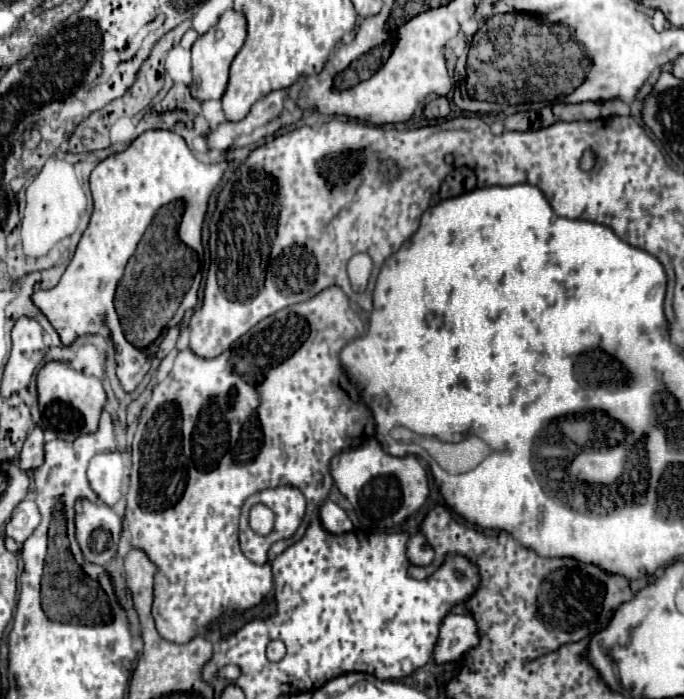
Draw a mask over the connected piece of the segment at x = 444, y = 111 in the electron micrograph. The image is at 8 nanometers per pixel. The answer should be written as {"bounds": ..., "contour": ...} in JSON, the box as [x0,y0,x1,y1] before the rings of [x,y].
{"bounds":[425,98,449,120],"contour":[[[435,98],[431,100],[427,106],[425,106],[425,116],[429,120],[435,120],[435,118],[445,118],[449,114],[449,100],[447,98]]]}

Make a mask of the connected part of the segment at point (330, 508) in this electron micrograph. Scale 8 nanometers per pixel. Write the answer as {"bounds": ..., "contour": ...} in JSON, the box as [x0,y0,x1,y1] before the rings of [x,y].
{"bounds":[319,500,353,534],"contour":[[[327,500],[327,502],[321,506],[319,516],[321,516],[323,528],[325,528],[327,532],[331,532],[331,534],[343,534],[343,532],[353,530],[353,522],[351,522],[349,516],[345,514],[345,510],[339,508],[335,502],[329,502],[329,500]]]}

